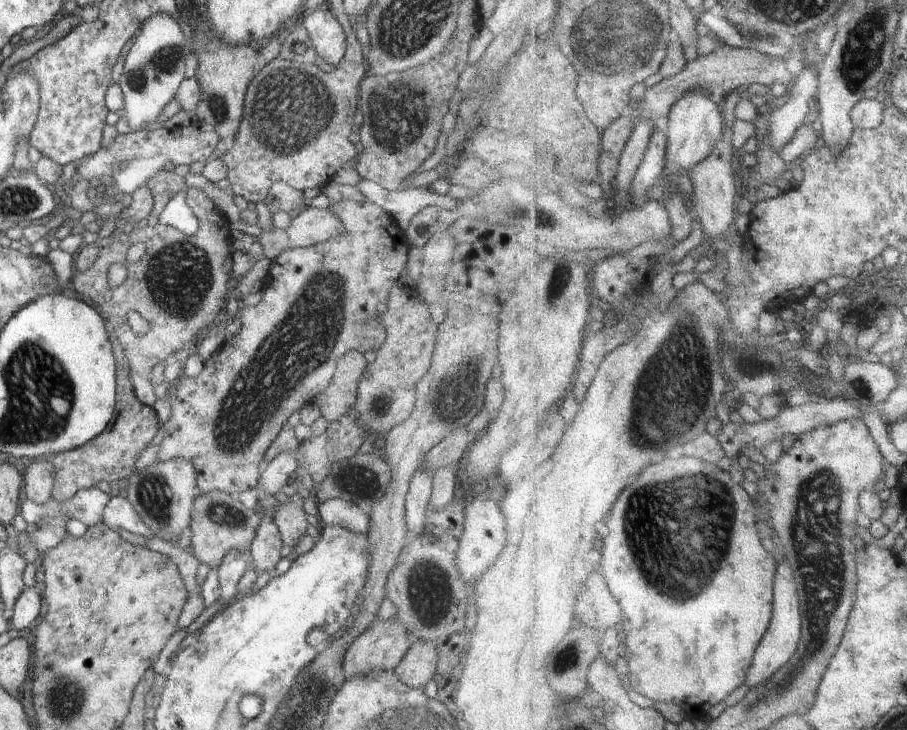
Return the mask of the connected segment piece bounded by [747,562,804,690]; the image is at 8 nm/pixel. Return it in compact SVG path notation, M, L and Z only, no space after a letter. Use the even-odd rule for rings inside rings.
M784 562L778 572L778 584L776 584L776 602L774 602L774 620L770 625L770 630L766 632L765 639L758 646L754 664L748 672L747 684L753 690L754 687L760 687L762 684L768 684L769 681L776 677L777 673L783 670L797 654L803 637L803 618L800 614L800 600L798 600L798 588L794 580L792 566Z

